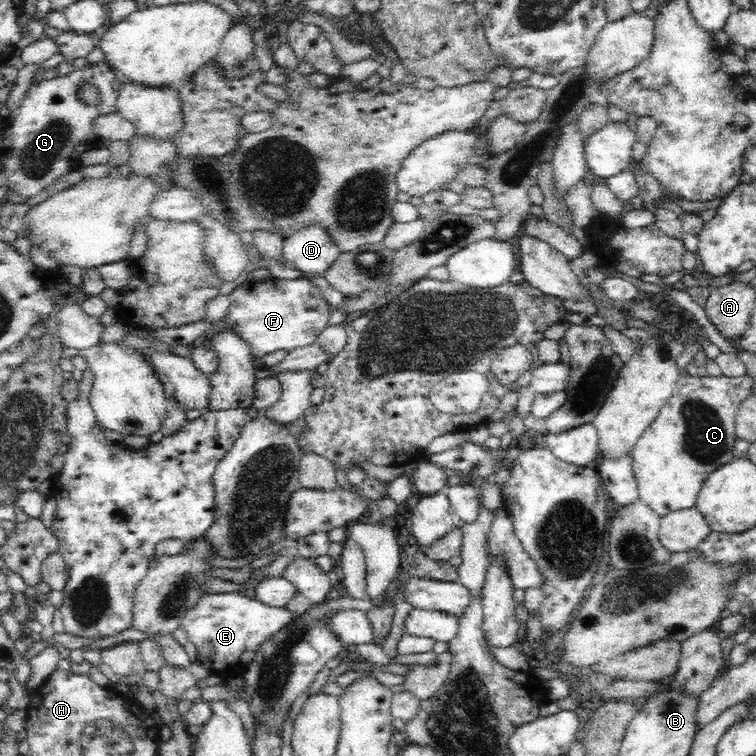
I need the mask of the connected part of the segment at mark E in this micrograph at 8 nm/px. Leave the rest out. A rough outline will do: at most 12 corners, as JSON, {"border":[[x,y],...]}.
{"border":[[206,593],[180,626],[228,682],[298,613]]}

